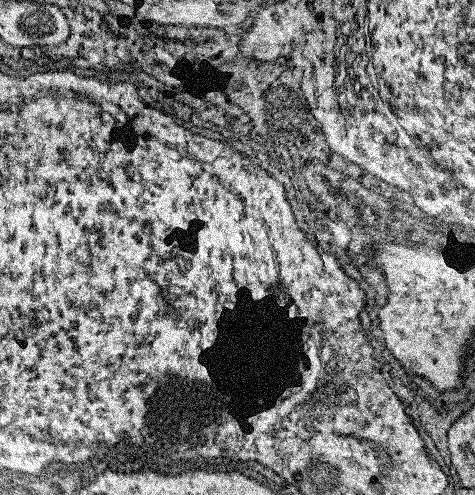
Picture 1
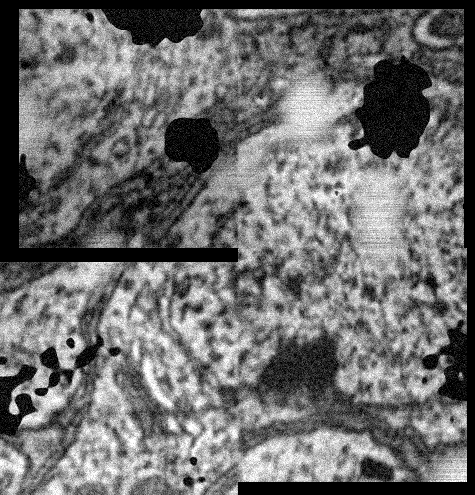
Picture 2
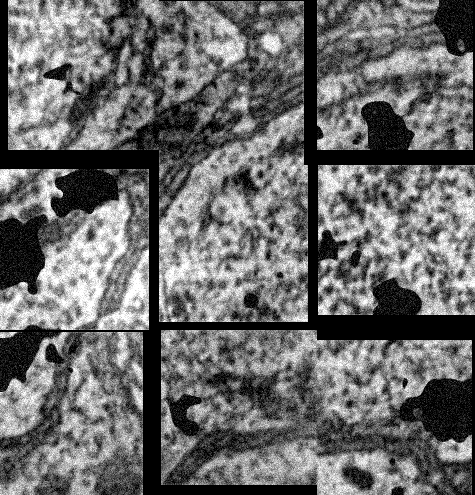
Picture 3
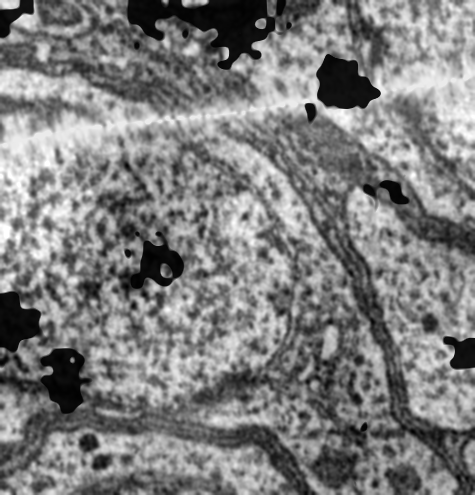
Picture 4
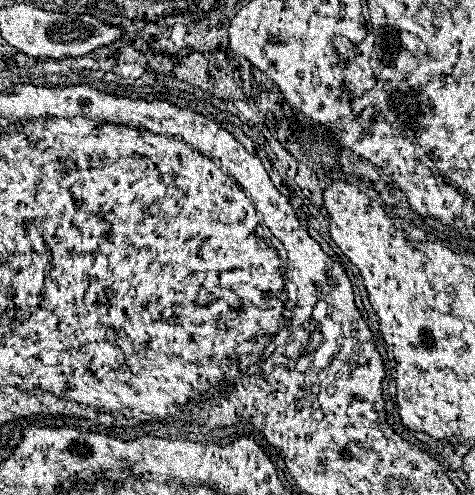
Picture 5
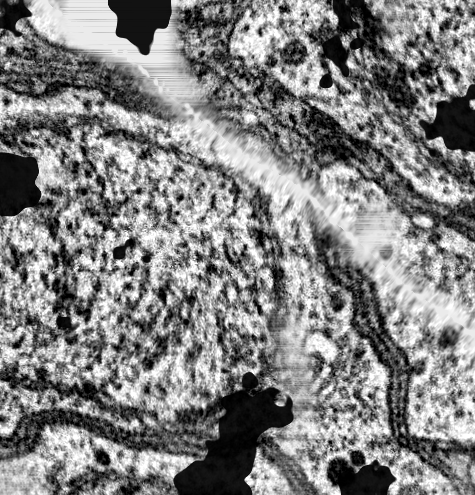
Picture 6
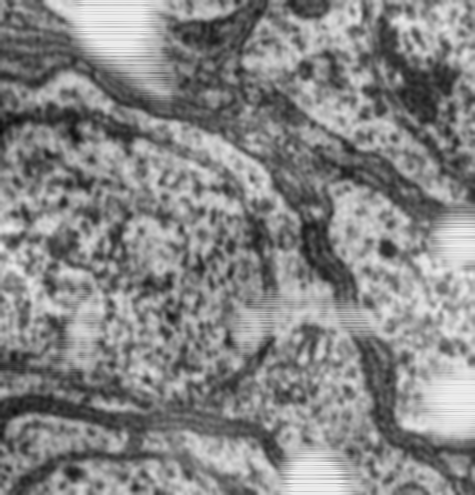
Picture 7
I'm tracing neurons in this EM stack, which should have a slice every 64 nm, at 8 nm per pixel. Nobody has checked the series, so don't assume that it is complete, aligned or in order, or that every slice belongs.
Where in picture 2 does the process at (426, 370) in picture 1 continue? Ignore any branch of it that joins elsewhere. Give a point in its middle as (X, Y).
(30, 342)

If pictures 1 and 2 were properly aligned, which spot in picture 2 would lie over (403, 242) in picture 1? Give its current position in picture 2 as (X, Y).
(67, 272)

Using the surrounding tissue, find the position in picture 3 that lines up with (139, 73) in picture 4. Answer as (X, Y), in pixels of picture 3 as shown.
(336, 49)

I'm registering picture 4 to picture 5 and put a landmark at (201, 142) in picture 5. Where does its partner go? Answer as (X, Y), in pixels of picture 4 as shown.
(199, 142)

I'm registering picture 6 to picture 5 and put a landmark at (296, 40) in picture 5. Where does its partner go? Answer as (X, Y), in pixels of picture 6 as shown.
(294, 39)

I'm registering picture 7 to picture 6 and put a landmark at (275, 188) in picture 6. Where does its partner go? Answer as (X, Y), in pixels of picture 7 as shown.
(266, 190)

